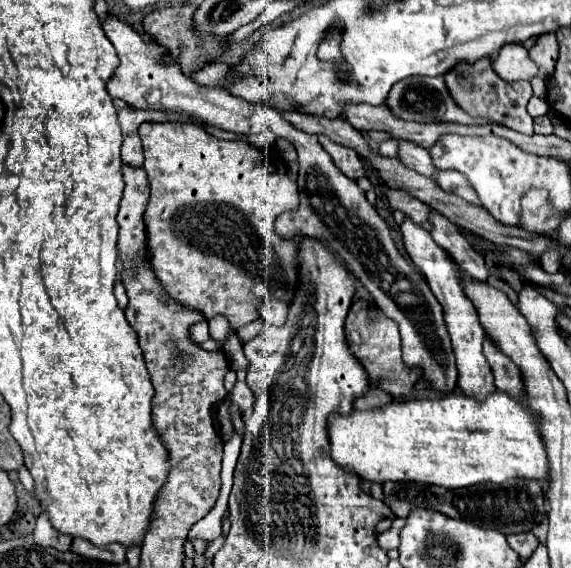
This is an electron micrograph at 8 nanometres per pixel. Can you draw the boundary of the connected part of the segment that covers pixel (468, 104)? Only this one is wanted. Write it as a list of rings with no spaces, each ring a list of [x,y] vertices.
[[[490,58],[476,60],[474,64],[458,64],[456,68],[452,68],[452,72],[444,74],[444,80],[456,104],[460,104],[460,108],[464,108],[464,112],[468,112],[470,116],[488,118],[522,134],[534,134],[532,116],[526,112],[526,104],[532,98],[530,82],[508,84],[500,80],[500,76],[496,76],[496,72],[490,66]]]

